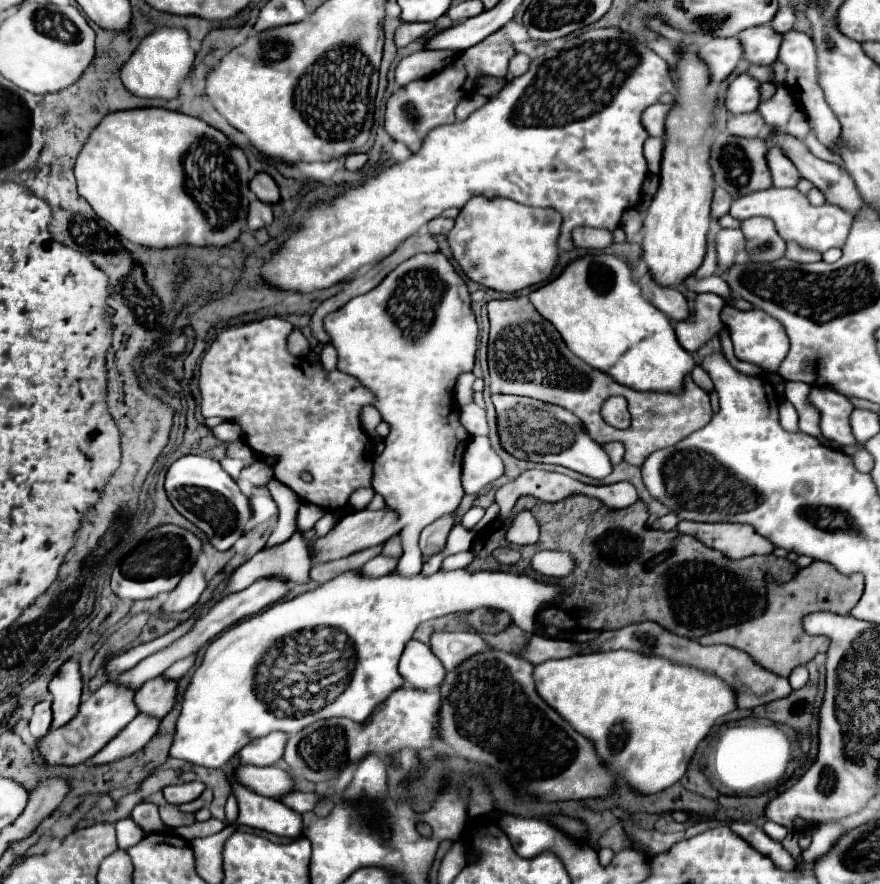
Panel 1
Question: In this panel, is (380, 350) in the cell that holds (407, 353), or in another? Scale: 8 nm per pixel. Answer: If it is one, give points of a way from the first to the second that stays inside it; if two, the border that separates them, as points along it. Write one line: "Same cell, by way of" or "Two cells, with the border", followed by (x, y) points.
Same cell, by way of (393, 350)

